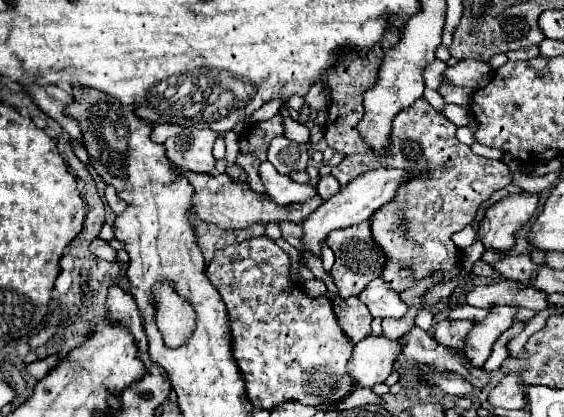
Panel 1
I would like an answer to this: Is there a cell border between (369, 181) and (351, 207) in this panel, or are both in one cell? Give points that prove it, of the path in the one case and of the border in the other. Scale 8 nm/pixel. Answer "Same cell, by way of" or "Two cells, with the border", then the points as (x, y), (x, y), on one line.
Same cell, by way of (364, 195)

